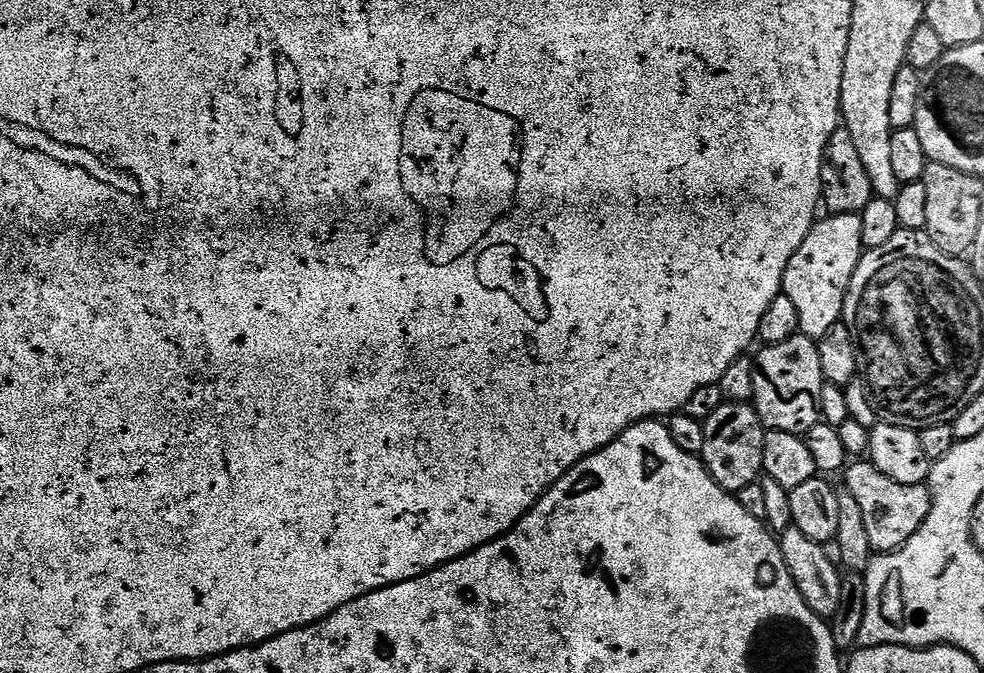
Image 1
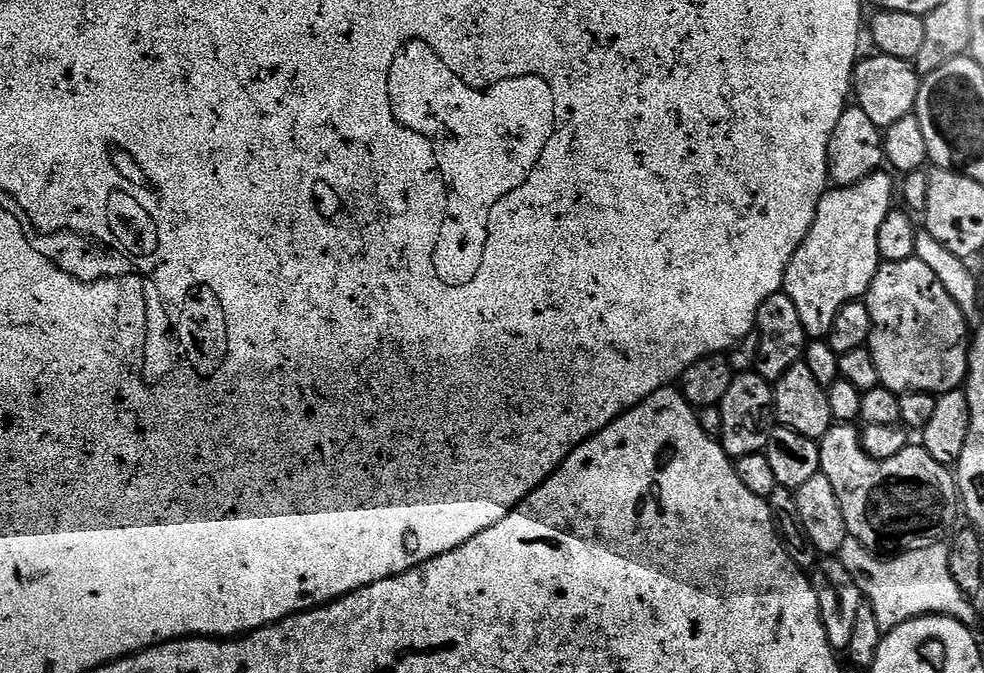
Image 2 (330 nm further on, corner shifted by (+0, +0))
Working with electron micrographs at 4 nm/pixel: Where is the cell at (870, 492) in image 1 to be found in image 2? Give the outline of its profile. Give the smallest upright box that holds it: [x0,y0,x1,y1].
[818,423,961,558]

